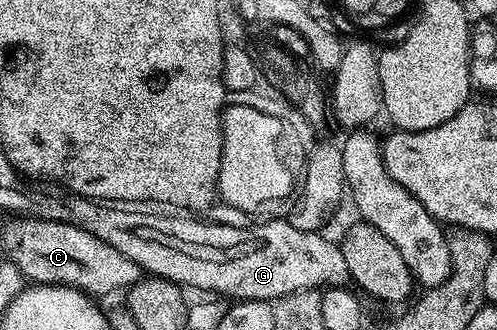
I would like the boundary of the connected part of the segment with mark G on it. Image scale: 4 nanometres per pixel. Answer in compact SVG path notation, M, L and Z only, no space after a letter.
M68 190L60 194L62 196L57 196L53 200L53 212L45 207L40 209L40 219L53 219L55 222L79 226L105 244L115 246L119 254L131 258L131 262L138 264L142 273L161 276L164 280L171 280L174 284L182 285L186 289L198 288L201 291L198 293L201 294L216 294L218 297L232 298L234 301L268 300L272 302L292 292L301 292L304 288L314 290L321 290L326 286L340 288L349 280L347 262L343 262L343 254L336 243L327 241L321 236L320 231L297 230L285 218L276 218L265 225L254 223L247 228L236 228L204 222L199 218L184 220L185 216L181 214L156 216L153 212L132 212L134 210L132 207L88 200L87 197L74 195Z

